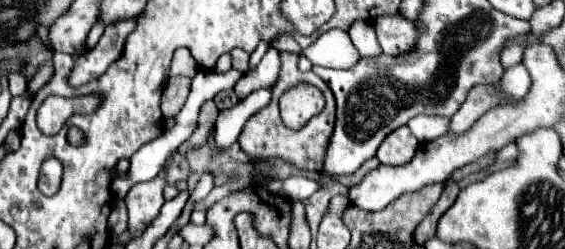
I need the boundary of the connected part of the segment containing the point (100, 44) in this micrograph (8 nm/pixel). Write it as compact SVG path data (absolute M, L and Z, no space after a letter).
M135 19L119 21L119 23L105 27L105 33L97 41L97 45L75 61L75 67L71 69L67 83L73 85L73 87L79 87L79 85L89 83L95 77L103 75L107 71L107 67L115 59L119 59L123 45L125 45L125 37L133 29L135 29Z

